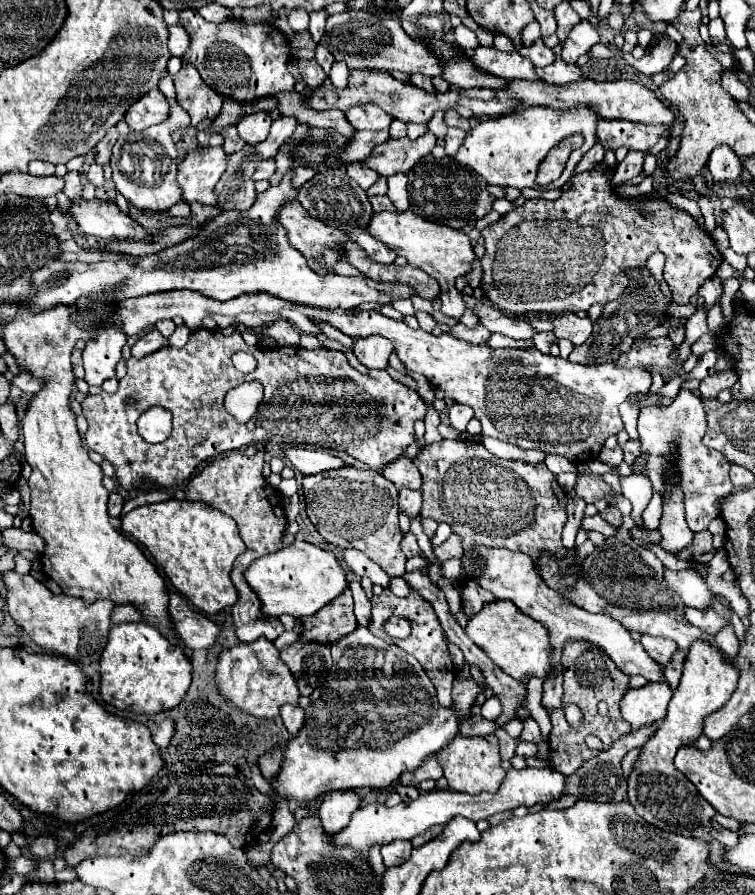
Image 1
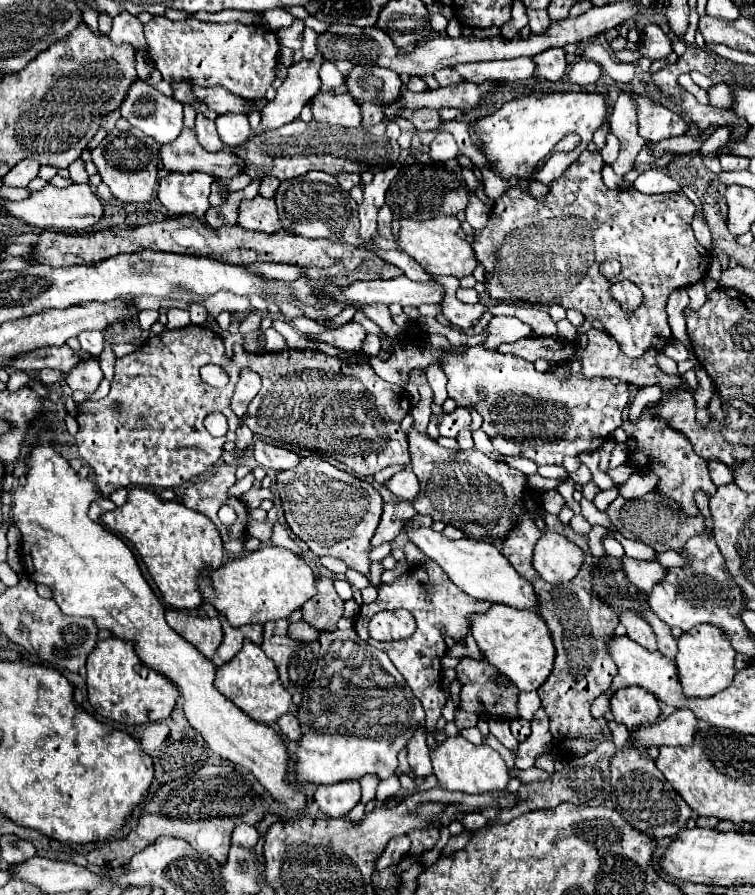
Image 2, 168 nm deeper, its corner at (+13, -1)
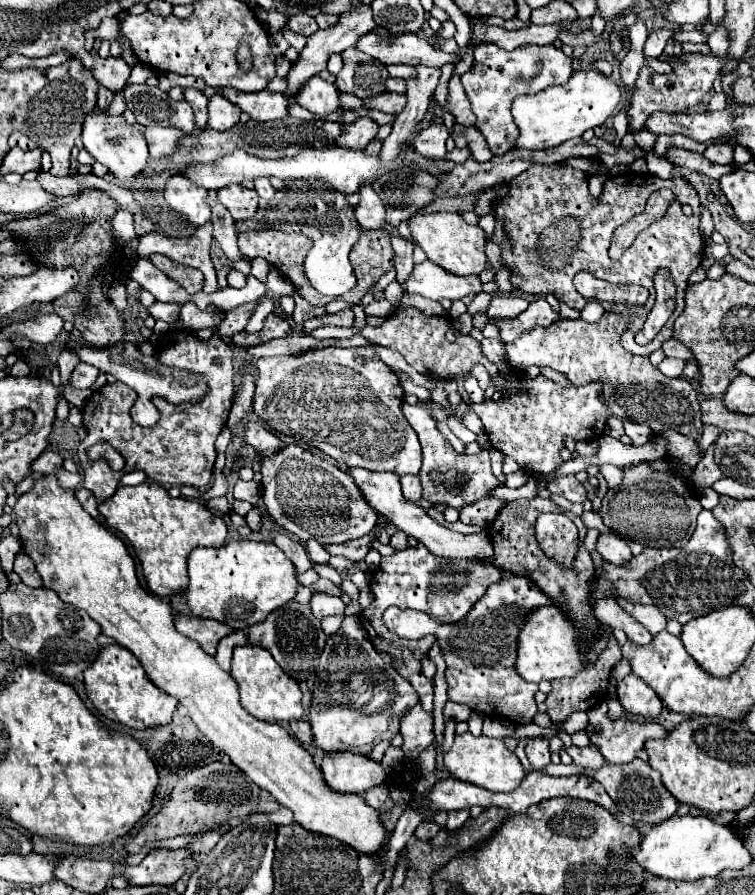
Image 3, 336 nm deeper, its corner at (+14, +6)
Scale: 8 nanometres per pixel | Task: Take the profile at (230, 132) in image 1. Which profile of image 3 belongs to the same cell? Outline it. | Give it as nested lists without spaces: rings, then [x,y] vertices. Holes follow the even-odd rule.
[[[183,89],[183,99],[193,107],[197,127],[203,129],[207,125],[207,97],[199,89]]]

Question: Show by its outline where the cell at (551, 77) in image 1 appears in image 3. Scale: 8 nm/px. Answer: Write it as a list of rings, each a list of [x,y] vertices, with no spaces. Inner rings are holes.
[[[367,33],[357,41],[357,49],[367,53],[371,59],[381,61],[383,65],[429,65],[429,67],[443,67],[445,63],[459,63],[459,57],[435,51],[425,37],[405,33],[405,35],[391,35],[389,39],[379,37],[377,33]]]

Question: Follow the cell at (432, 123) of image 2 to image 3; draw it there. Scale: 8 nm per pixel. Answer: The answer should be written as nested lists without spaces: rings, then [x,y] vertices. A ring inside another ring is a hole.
[[[383,91],[383,93],[377,95],[377,97],[363,99],[363,103],[365,103],[369,109],[377,109],[377,111],[383,111],[383,113],[397,115],[397,113],[401,113],[401,109],[405,107],[405,95]]]

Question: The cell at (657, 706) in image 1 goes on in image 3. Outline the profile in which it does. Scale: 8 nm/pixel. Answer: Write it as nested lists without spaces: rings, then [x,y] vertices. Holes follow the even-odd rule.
[[[627,675],[619,687],[617,687],[617,697],[629,715],[639,715],[639,717],[657,717],[663,709],[661,697],[637,675]]]

